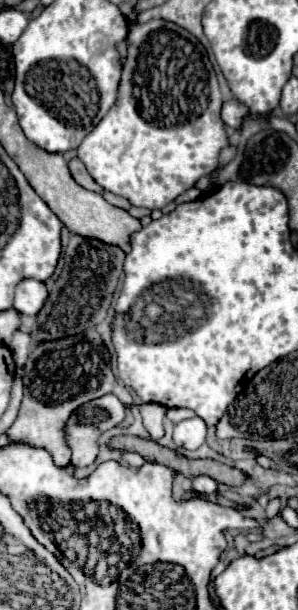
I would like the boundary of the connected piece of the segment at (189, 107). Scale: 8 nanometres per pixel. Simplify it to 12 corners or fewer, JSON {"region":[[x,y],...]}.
{"region":[[134,24],[78,158],[162,208],[228,146],[196,36]]}

